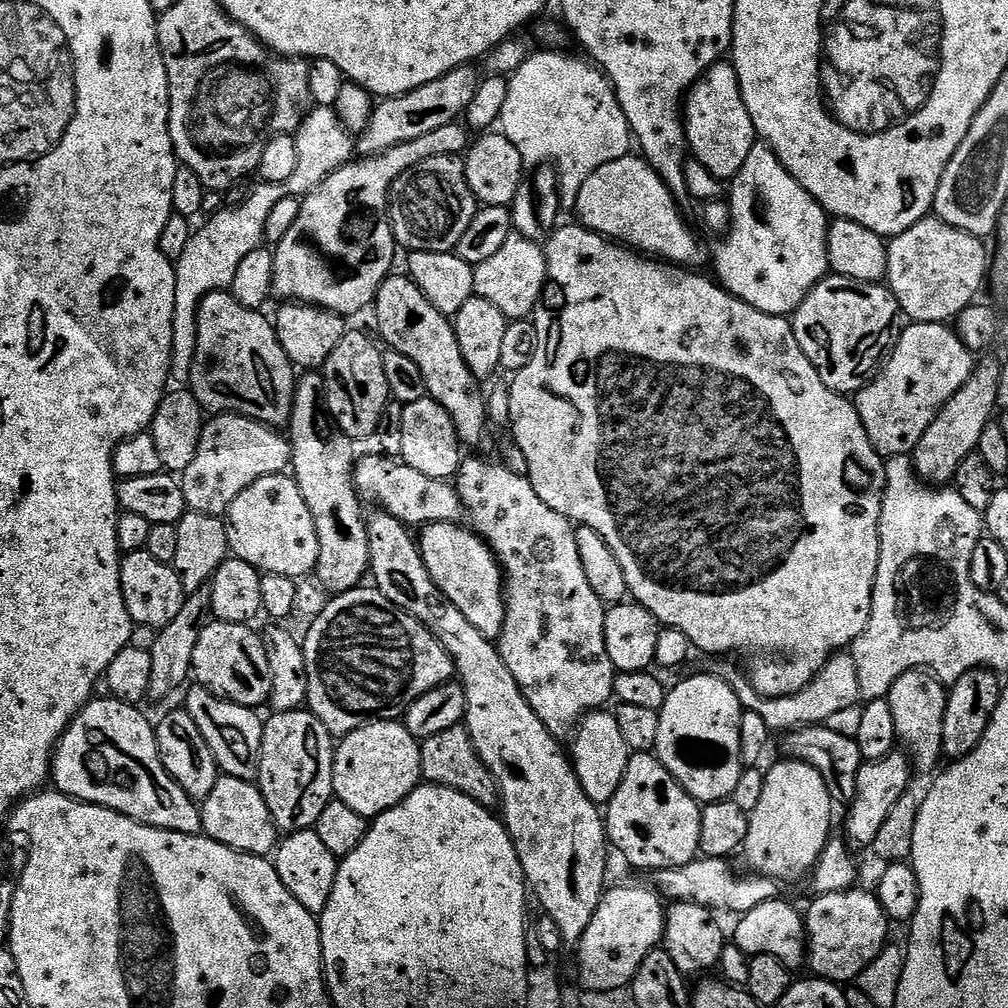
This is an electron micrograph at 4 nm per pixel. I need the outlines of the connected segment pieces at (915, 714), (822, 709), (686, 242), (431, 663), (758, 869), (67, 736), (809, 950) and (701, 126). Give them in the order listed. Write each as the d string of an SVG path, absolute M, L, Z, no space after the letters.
M917 670L902 674L888 691L887 702L896 727L896 739L917 769L932 768L942 760L942 722L948 705L948 693L931 672Z
M846 652L832 656L806 687L792 695L769 697L758 694L751 681L745 675L743 678L734 665L726 662L714 665L713 668L710 668L710 672L711 675L722 678L731 685L745 711L758 714L766 723L768 730L773 733L777 732L777 734L827 723L831 721L828 719L850 709L860 700L857 667L854 666L852 656Z
M636 154L598 166L576 195L575 219L589 232L597 232L609 240L627 246L640 254L651 254L676 266L696 270L704 260L704 252L696 236L684 225L681 205L676 203L662 178Z
M361 586L351 588L348 592L341 592L333 595L331 599L325 603L324 608L316 616L311 617L308 633L302 636L302 647L304 649L304 657L306 658L306 678L308 679L308 702L307 707L322 722L322 726L326 726L326 730L334 738L343 738L348 736L354 730L358 730L364 724L370 724L373 720L395 720L399 721L407 712L416 697L424 696L430 690L441 688L444 684L449 683L456 676L456 667L450 658L450 654L446 654L446 650L434 638L434 634L430 634L430 630L426 630L426 626L422 626L422 622L418 622L410 614L406 614L398 606L394 606L384 595L382 595L374 586Z
M791 758L781 759L781 764L770 767L764 773L762 799L748 817L748 833L742 845L744 860L749 864L751 871L758 876L767 876L770 880L785 882L784 880L800 880L809 875L816 867L822 850L830 839L828 831L832 828L832 807L834 801L826 782L814 766L801 760Z
M96 698L85 704L56 743L51 783L64 796L120 812L151 828L187 836L201 835L197 801L189 798L166 770L156 745L153 721L148 721L140 711L139 707L111 698Z
M853 886L844 892L822 892L815 898L808 912L806 908L806 964L812 967L811 975L841 986L859 981L862 970L889 943L890 919L877 893L863 892L860 886Z
M731 62L716 63L690 87L682 104L682 123L691 155L698 162L702 162L702 166L706 166L706 170L710 170L710 174L714 174L717 180L731 181L738 174L738 170L742 170L742 162L746 162L746 154L750 154L758 137L740 93L736 67Z

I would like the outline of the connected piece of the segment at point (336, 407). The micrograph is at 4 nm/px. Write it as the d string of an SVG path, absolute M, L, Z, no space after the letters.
M345 331L342 342L334 346L334 354L330 354L322 369L328 415L353 442L377 435L382 414L390 403L386 370L382 370L384 352L376 349L377 341L373 340L364 332Z

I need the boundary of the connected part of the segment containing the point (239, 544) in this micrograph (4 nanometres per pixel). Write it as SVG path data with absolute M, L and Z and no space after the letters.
M291 475L258 478L254 486L246 486L227 510L226 527L231 555L250 562L261 574L299 581L300 576L311 577L315 573L318 532L310 508Z

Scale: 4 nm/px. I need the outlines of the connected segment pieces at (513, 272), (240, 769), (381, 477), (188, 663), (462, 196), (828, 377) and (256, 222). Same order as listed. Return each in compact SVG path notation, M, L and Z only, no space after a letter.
M517 232L512 233L502 250L473 267L473 295L493 302L510 322L516 322L527 315L529 317L541 301L547 284L548 264L545 262L544 248L538 245L537 241L528 240Z
M199 686L189 687L187 692L186 711L190 714L190 718L194 718L194 726L198 726L198 734L206 738L206 746L210 746L210 754L214 754L217 769L226 776L255 781L260 774L264 733L264 720L259 716L261 713L218 698L213 692L208 692Z
M375 454L364 456L354 464L354 487L361 499L368 500L377 509L388 512L405 526L423 526L425 524L450 524L459 521L462 516L460 499L455 487L449 481L426 478L418 474L409 464L399 459Z
M205 586L196 592L187 593L182 610L178 610L178 618L174 618L174 622L170 622L155 633L156 641L150 644L152 657L148 691L153 701L164 700L171 692L178 691L180 687L183 689L189 683L187 680L192 676L194 646L198 646L198 638L202 638L202 630L212 619L212 590L211 587Z
M451 156L430 158L426 162L418 162L418 166L402 173L392 183L392 189L388 191L388 221L392 223L392 233L397 245L408 252L450 252L455 250L462 234L466 234L466 226L470 226L477 211L478 201L468 188L463 163Z
M828 274L810 290L791 321L802 354L810 358L824 385L841 394L855 394L876 375L882 361L891 353L892 327L900 315L895 294L883 283L858 282Z
M329 105L328 107L322 106L320 108L319 106L313 107L308 115L304 117L294 137L298 154L297 169L290 176L289 180L285 182L285 185L259 183L251 192L248 201L241 208L228 208L225 212L214 213L201 228L197 227L193 231L190 242L186 242L186 250L183 252L182 258L175 261L176 297L174 298L174 322L172 323L172 370L170 373L173 381L191 381L192 363L194 362L196 343L198 342L198 334L196 333L196 311L198 306L211 292L223 292L231 289L234 282L234 274L238 271L242 258L246 258L246 254L250 254L250 250L259 248L265 243L264 227L266 226L266 218L270 214L270 210L274 210L274 206L288 195L297 198L308 195L326 177L336 172L342 165L349 163L355 153L355 143L351 133L341 123L335 109Z

